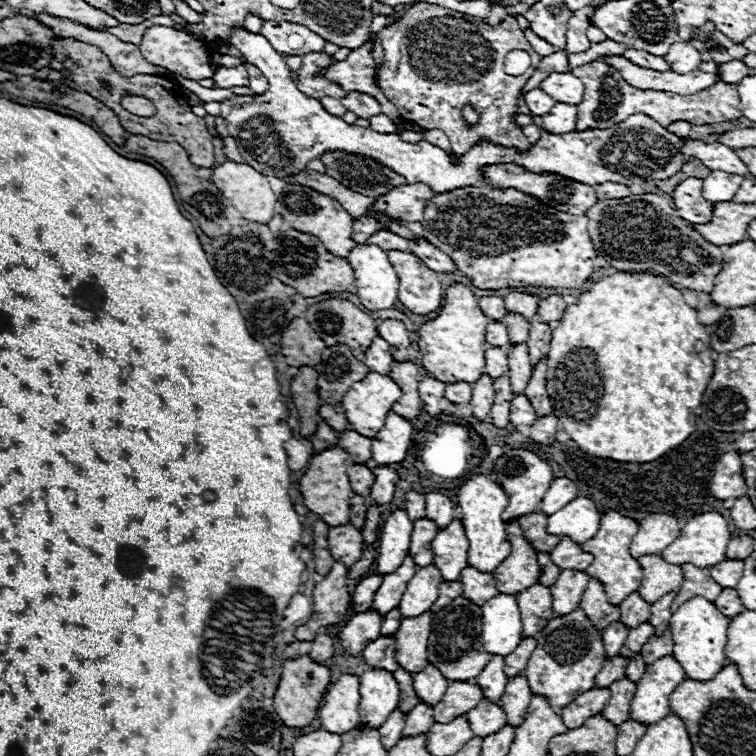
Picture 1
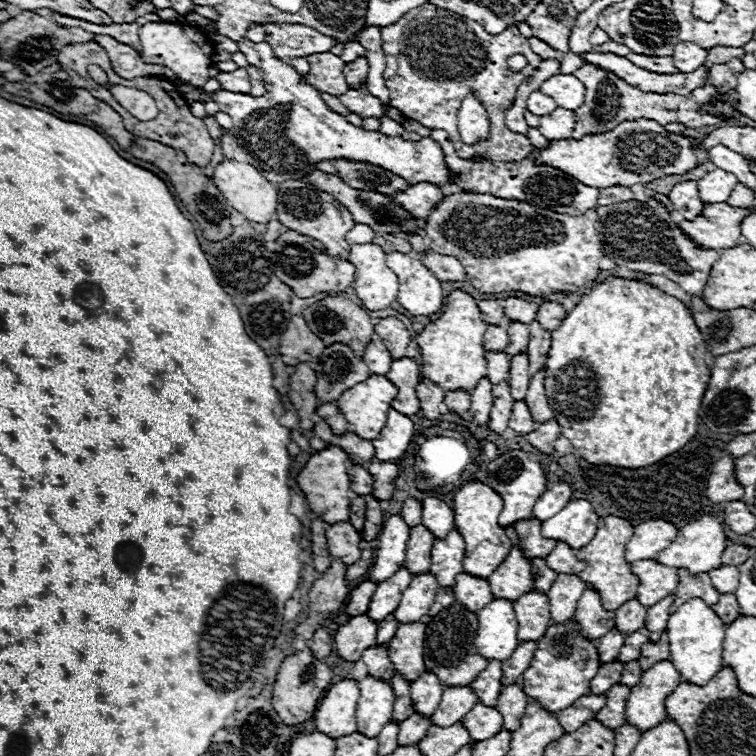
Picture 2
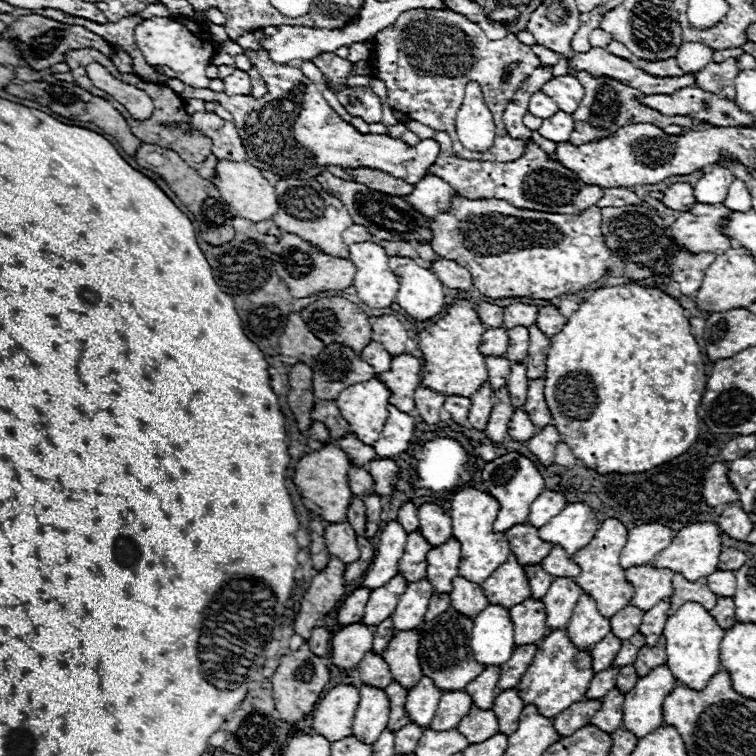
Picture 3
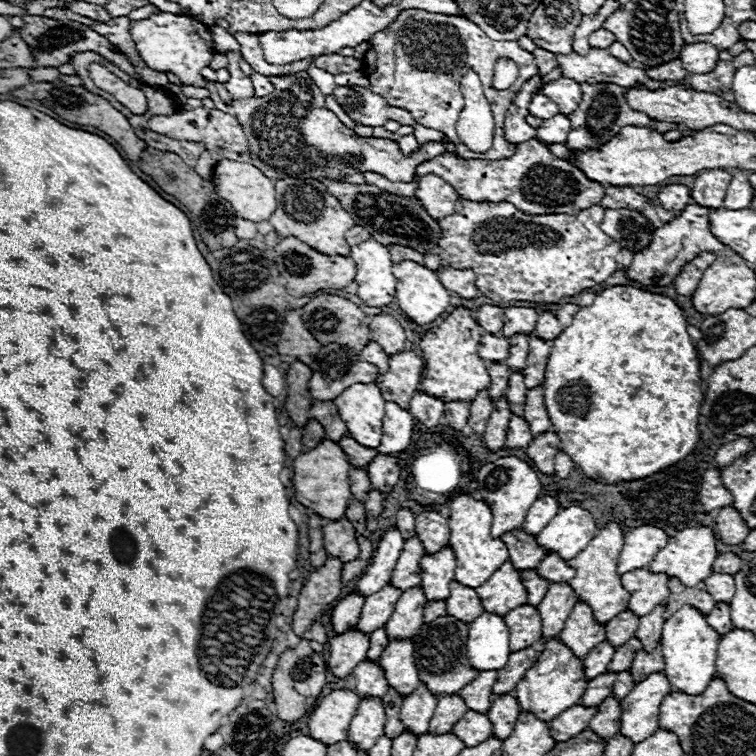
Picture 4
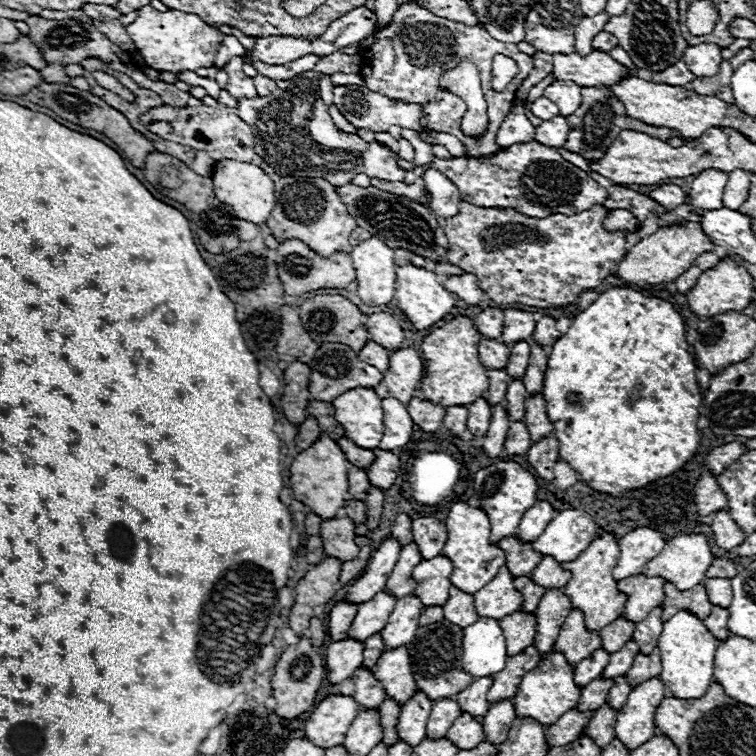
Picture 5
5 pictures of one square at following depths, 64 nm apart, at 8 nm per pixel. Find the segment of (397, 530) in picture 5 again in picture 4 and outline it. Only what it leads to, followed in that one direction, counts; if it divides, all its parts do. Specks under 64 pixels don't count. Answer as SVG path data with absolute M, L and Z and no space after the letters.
M410 508L398 510L398 514L396 514L396 526L402 532L404 540L408 540L410 536L416 534L416 520L414 520L414 514L410 512Z

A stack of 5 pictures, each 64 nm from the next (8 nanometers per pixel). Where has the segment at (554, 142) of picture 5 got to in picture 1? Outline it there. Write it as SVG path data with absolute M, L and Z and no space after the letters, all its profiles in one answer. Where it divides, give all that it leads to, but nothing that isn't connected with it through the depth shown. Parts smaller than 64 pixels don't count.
M554 104L554 108L542 116L544 128L554 134L572 132L576 128L576 106L572 104Z

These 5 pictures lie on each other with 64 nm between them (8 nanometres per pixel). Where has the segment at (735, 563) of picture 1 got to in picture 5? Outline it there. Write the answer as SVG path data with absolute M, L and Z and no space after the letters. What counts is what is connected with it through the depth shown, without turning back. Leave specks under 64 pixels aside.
M706 578L704 588L712 604L726 608L732 602L732 584L730 578Z

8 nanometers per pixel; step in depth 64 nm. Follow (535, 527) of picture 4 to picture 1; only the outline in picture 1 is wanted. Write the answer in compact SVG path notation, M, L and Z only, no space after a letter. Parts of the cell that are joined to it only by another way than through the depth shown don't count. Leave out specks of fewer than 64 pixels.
M556 478L556 480L550 484L546 496L542 498L540 510L550 516L550 514L554 514L556 510L560 510L562 506L566 506L570 500L574 500L576 494L578 494L578 488L576 488L574 480L570 480L570 478Z

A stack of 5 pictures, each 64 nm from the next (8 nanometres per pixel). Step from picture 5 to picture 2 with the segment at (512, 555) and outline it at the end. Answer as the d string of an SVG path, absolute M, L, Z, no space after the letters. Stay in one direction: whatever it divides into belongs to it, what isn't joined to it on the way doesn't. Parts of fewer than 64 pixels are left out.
M534 518L518 520L518 524L514 524L514 526L518 530L522 550L526 552L528 558L544 558L558 544L556 540L546 540L542 536L542 532L540 532L542 530L542 522L540 520L534 520Z

